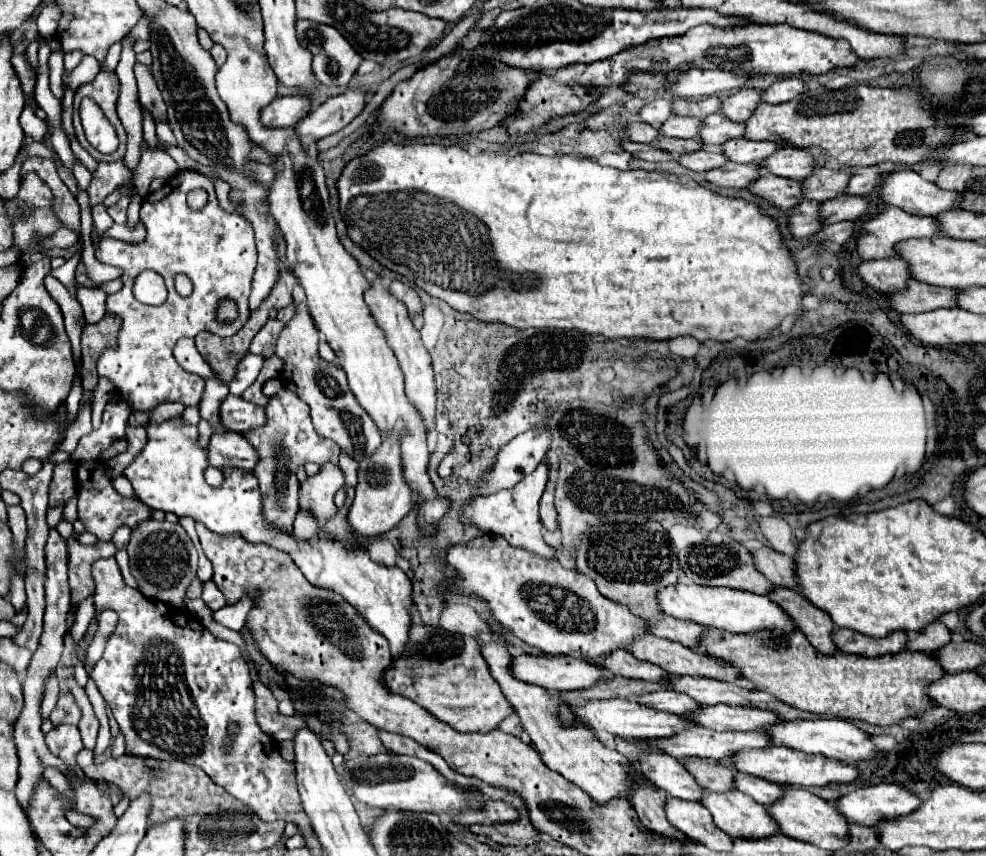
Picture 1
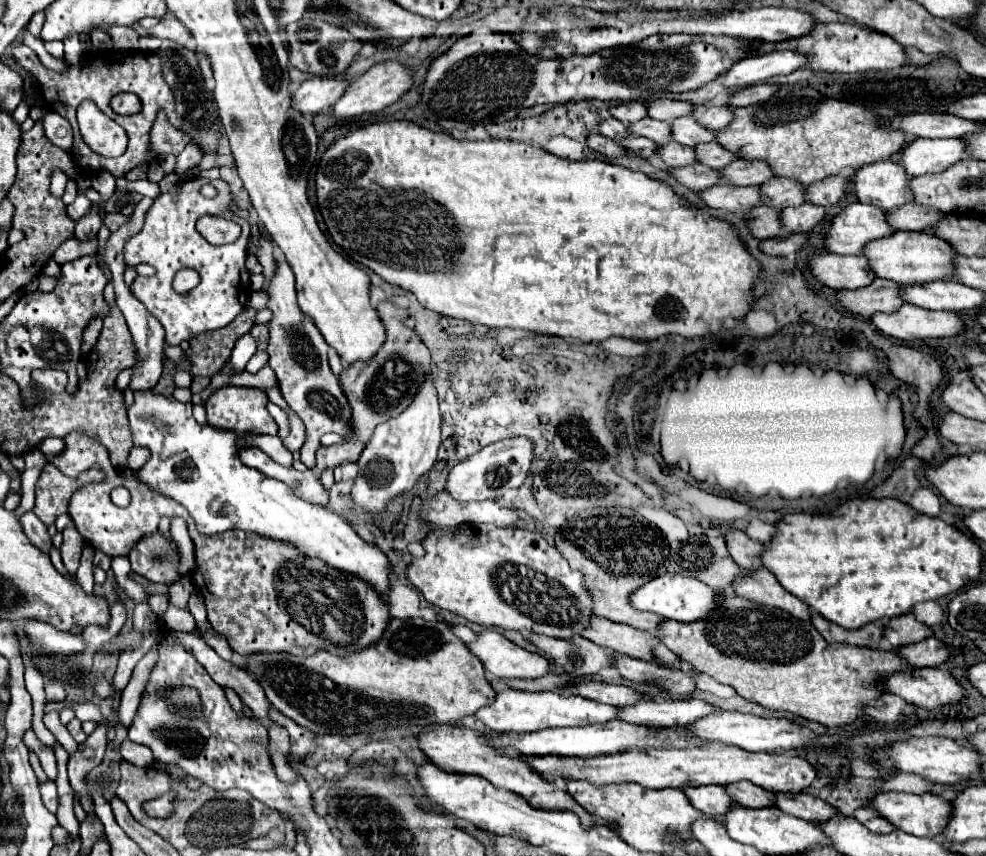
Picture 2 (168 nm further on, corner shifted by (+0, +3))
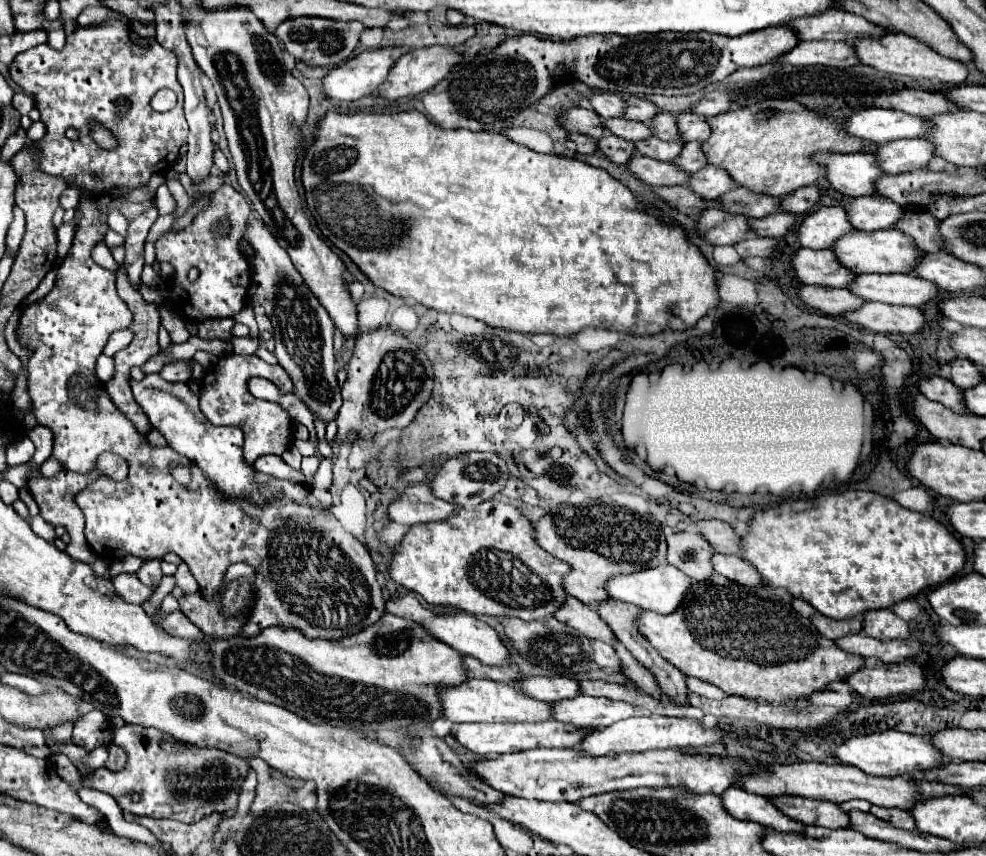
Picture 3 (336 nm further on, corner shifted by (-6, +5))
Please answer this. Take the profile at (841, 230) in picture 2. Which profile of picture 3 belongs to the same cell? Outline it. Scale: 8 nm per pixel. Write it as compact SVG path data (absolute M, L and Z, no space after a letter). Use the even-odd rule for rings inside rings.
M821 206L803 220L799 228L799 238L801 246L821 250L833 248L833 242L837 242L837 238L843 238L849 232L855 232L855 228L849 222L849 214L843 206Z

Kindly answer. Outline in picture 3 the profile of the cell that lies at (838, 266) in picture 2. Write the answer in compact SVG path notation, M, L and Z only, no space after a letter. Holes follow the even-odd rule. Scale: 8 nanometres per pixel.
M801 248L791 266L795 274L801 278L803 284L817 284L817 286L831 286L831 288L847 288L857 274L851 274L849 268L837 262L833 250L811 250Z

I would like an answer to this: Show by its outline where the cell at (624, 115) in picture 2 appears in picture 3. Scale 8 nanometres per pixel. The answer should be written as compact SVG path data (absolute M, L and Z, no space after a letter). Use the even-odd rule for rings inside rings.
M595 92L589 98L589 102L601 118L623 118L625 116L625 102L621 96L613 92Z

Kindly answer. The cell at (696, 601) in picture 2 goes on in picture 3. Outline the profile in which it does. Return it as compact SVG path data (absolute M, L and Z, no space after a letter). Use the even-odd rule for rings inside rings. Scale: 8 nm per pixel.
M665 564L665 566L655 566L649 570L641 570L635 574L625 574L625 576L615 576L607 582L607 592L611 598L621 600L621 602L631 602L643 610L659 612L659 614L669 614L685 602L685 594L689 592L691 578L681 574L681 570Z

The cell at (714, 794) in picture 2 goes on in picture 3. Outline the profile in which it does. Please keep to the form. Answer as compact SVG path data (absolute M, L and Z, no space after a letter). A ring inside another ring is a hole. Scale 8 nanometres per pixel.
M731 786L729 790L725 790L725 794L721 794L721 802L723 802L723 808L733 818L759 822L761 826L771 826L777 832L801 832L803 830L801 822L787 818L767 798L751 794L737 786Z

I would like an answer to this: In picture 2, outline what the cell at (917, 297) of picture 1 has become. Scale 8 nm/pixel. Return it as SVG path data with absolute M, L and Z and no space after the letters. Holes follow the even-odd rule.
M875 278L869 286L859 290L841 290L835 292L835 296L841 310L867 320L875 312L893 312L903 304L903 300L895 296L897 286L899 284L893 284L893 280Z

